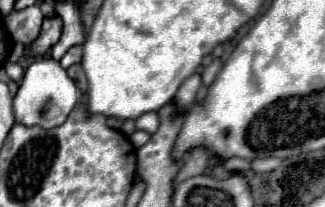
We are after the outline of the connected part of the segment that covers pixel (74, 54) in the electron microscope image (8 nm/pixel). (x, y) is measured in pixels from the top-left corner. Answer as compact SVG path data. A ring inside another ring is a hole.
M73 46L73 48L69 48L69 50L65 52L65 56L61 58L61 66L63 66L63 68L73 66L73 64L81 62L81 56L83 56L83 48L81 48L81 46Z

